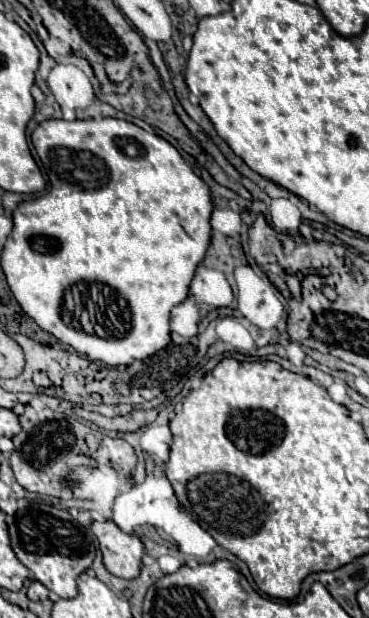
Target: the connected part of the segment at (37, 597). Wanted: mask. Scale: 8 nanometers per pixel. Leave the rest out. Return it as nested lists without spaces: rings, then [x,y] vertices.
[[[31,581],[29,589],[27,589],[27,597],[31,601],[43,601],[43,599],[47,599],[47,595],[49,595],[49,589],[45,585],[41,585],[39,581]]]

